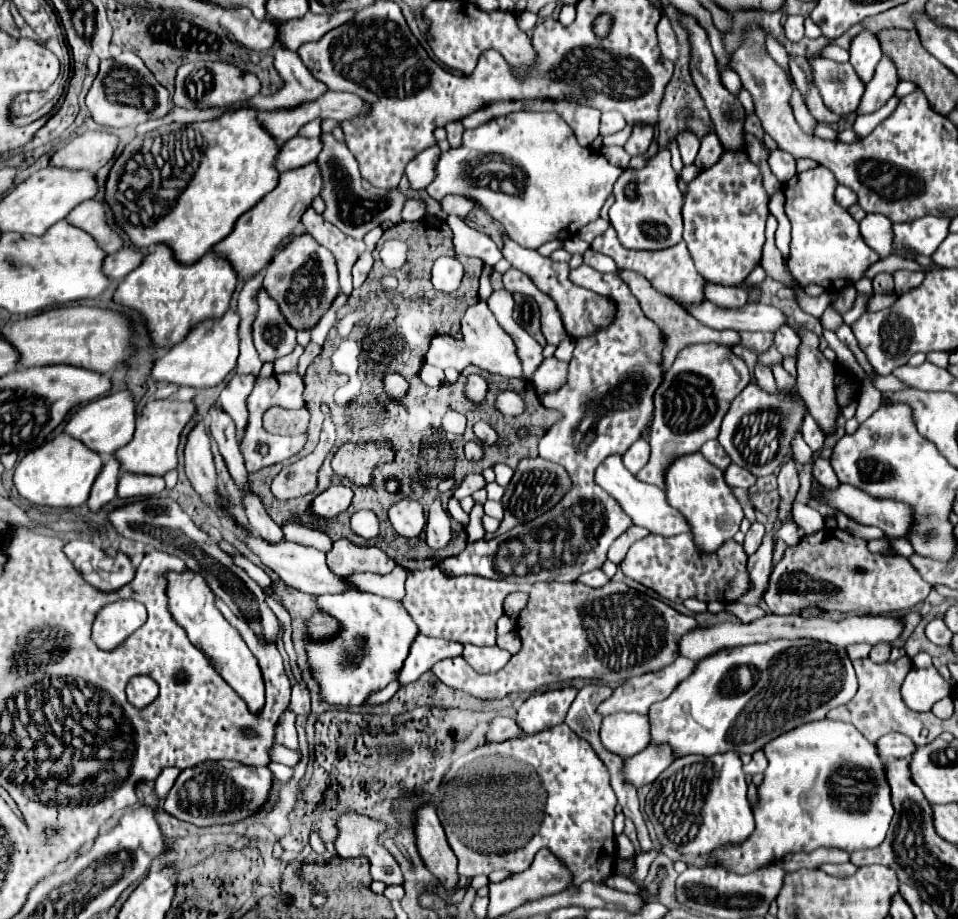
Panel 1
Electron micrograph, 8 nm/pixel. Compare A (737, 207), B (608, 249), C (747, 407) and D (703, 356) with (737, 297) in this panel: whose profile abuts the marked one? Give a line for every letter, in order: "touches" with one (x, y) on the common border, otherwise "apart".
A: touches (721, 285)
B: touches (704, 294)
C: apart
D: apart

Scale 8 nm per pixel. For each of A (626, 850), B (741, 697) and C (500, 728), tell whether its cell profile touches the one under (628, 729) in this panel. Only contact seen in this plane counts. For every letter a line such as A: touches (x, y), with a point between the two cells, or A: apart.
A: apart
B: touches (648, 728)
C: apart

